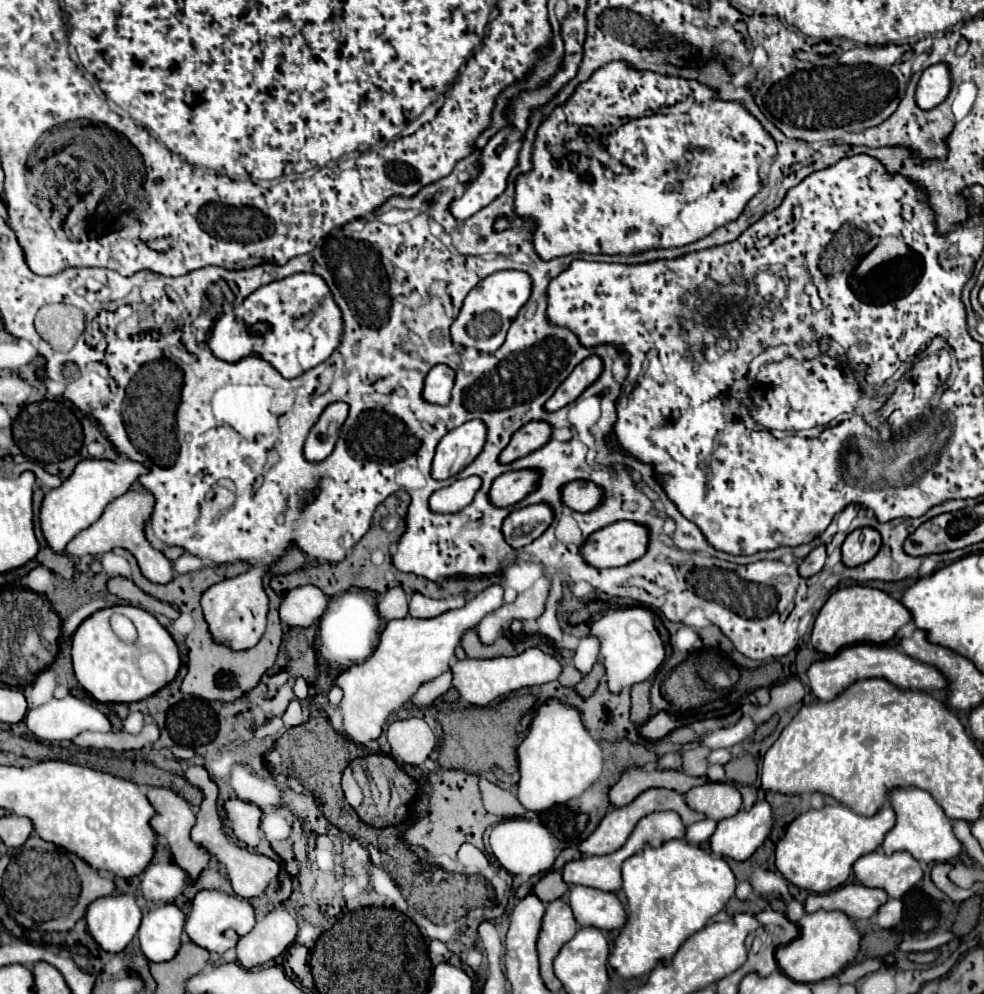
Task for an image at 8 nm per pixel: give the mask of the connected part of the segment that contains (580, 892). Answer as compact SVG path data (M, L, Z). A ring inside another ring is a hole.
M573 886L571 896L569 896L569 904L571 904L577 924L581 924L581 926L595 926L599 930L621 930L627 920L623 904L619 902L619 898L615 894L603 892L603 890L591 888L591 886Z

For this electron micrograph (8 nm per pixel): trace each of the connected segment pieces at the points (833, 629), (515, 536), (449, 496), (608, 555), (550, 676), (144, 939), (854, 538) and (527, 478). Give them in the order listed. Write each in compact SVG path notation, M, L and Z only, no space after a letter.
M867 586L839 588L829 596L829 600L823 604L815 618L811 646L821 654L825 652L827 656L835 656L839 654L839 650L853 644L889 642L897 634L897 630L907 622L911 622L909 610L901 602L893 600L889 594Z
M547 504L513 510L503 522L503 536L511 548L523 548L539 538L551 524L553 512Z
M469 476L469 478L461 478L455 480L451 486L435 490L429 496L429 508L433 512L459 512L463 510L467 504L471 504L475 492L481 486L481 478L479 476Z
M615 522L593 532L581 546L583 560L593 568L625 566L647 552L647 528L635 522Z
M529 648L523 654L513 656L513 658L491 658L491 660L465 658L465 660L457 660L451 666L451 672L453 672L451 684L461 694L461 698L465 698L467 702L471 702L475 706L485 706L493 698L509 694L513 690L519 690L525 686L539 686L539 684L547 684L547 682L557 680L561 674L561 666L553 656L541 652L539 648Z
M163 904L143 916L139 926L141 952L149 962L171 960L181 944L185 914L175 904Z
M857 528L845 538L845 542L841 546L843 564L849 568L865 564L879 552L879 546L881 546L881 538L879 538L877 530Z
M517 470L517 472L501 474L491 484L489 500L497 508L513 506L535 488L537 480L539 480L539 474L531 474L531 470Z

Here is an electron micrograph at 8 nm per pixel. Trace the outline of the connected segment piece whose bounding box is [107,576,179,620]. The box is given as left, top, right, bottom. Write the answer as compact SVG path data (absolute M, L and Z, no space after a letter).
M109 578L107 582L107 590L109 594L129 602L129 604L135 604L135 606L141 606L153 614L163 614L171 620L177 620L179 618L179 612L177 608L173 608L171 604L165 604L165 602L159 602L157 598L151 598L149 594L143 594L143 590L139 590L129 578Z

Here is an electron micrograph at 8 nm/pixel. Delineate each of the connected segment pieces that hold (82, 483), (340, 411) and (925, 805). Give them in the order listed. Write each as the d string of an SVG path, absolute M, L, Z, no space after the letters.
M125 458L117 460L83 460L73 470L73 474L51 492L45 494L43 506L41 506L41 532L49 544L49 548L57 554L65 552L67 542L79 534L81 530L89 528L105 510L109 502L119 498L129 490L129 486L149 470L145 466L139 466L139 462L127 462Z
M333 402L323 410L323 414L319 416L317 424L311 428L305 440L305 446L303 446L305 460L321 462L333 452L333 446L339 436L339 428L343 426L347 412L349 412L349 406L345 402Z
M893 788L889 792L891 806L895 810L895 826L885 834L885 840L881 844L883 854L893 854L897 850L909 852L915 860L931 864L931 862L947 862L963 850L959 846L959 840L953 834L953 824L945 816L943 808L933 800L933 796L921 788Z

